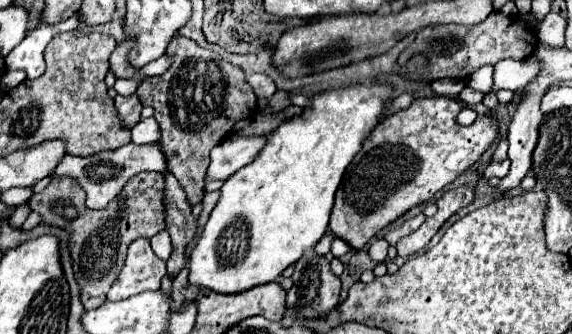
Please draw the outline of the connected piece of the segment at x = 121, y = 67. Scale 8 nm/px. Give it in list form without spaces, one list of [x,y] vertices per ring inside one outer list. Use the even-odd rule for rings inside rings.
[[[123,41],[115,51],[113,51],[113,55],[111,55],[111,71],[115,73],[115,75],[121,75],[121,77],[129,77],[129,75],[133,75],[135,73],[135,69],[131,69],[129,65],[127,65],[127,53],[129,53],[129,47],[131,47],[133,43],[129,41]]]

